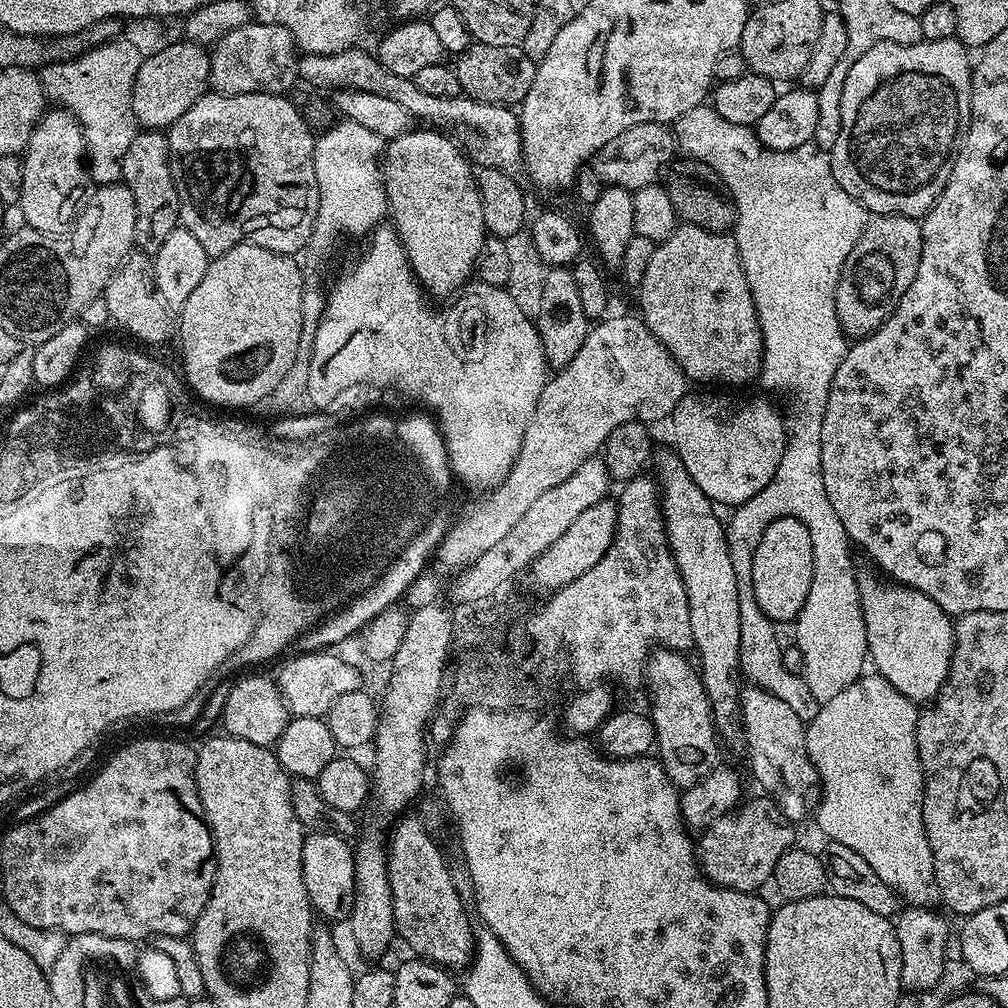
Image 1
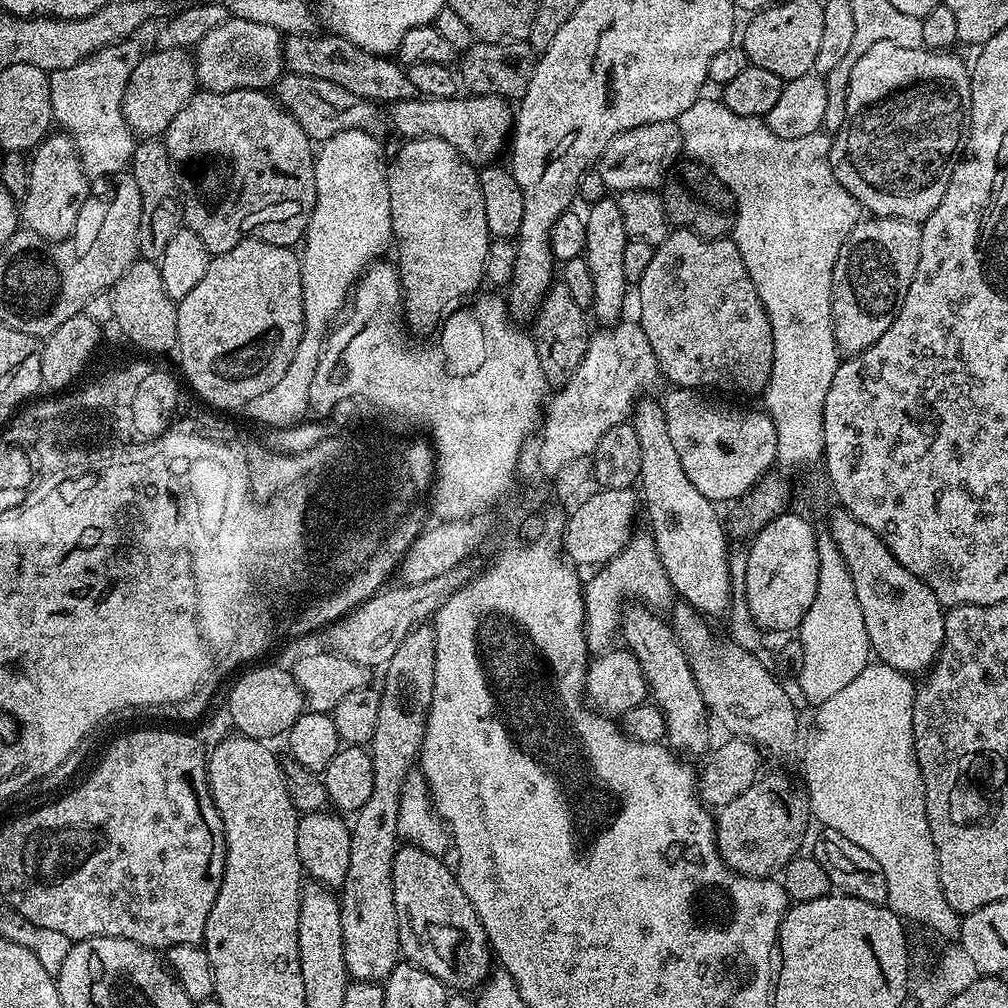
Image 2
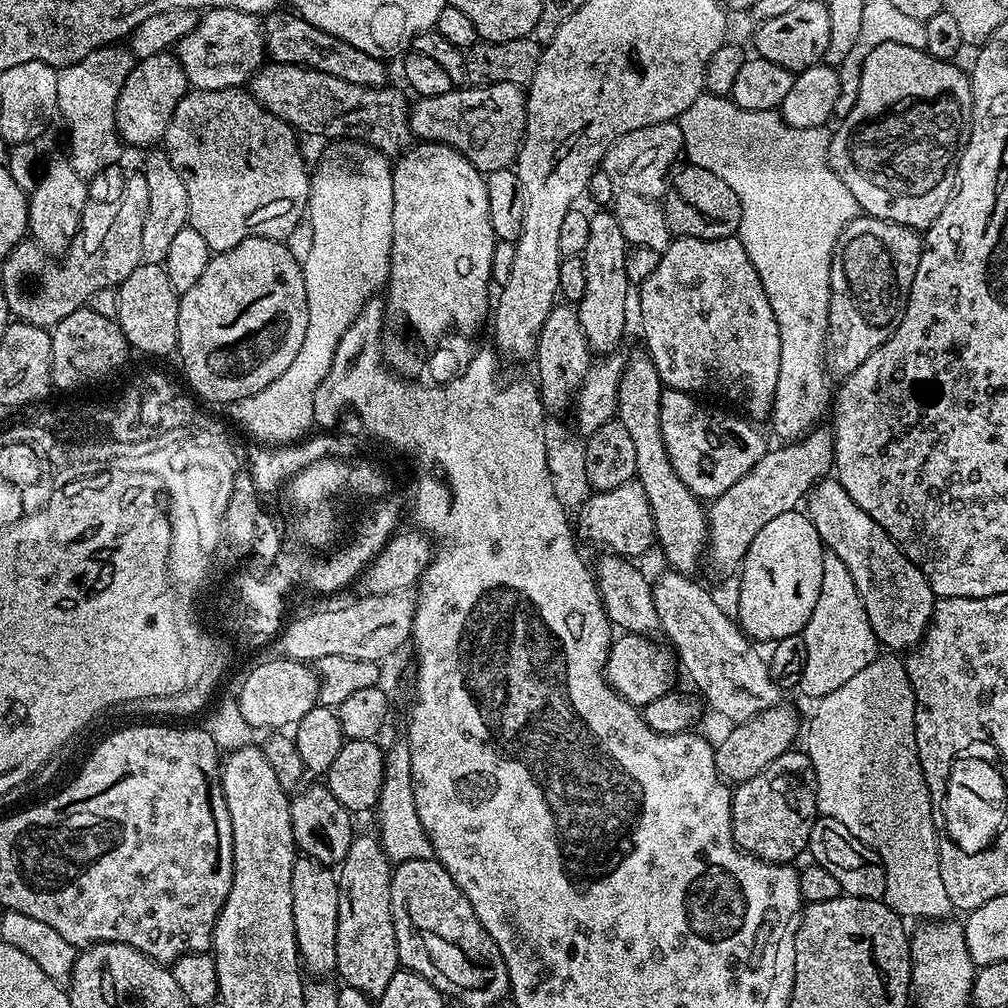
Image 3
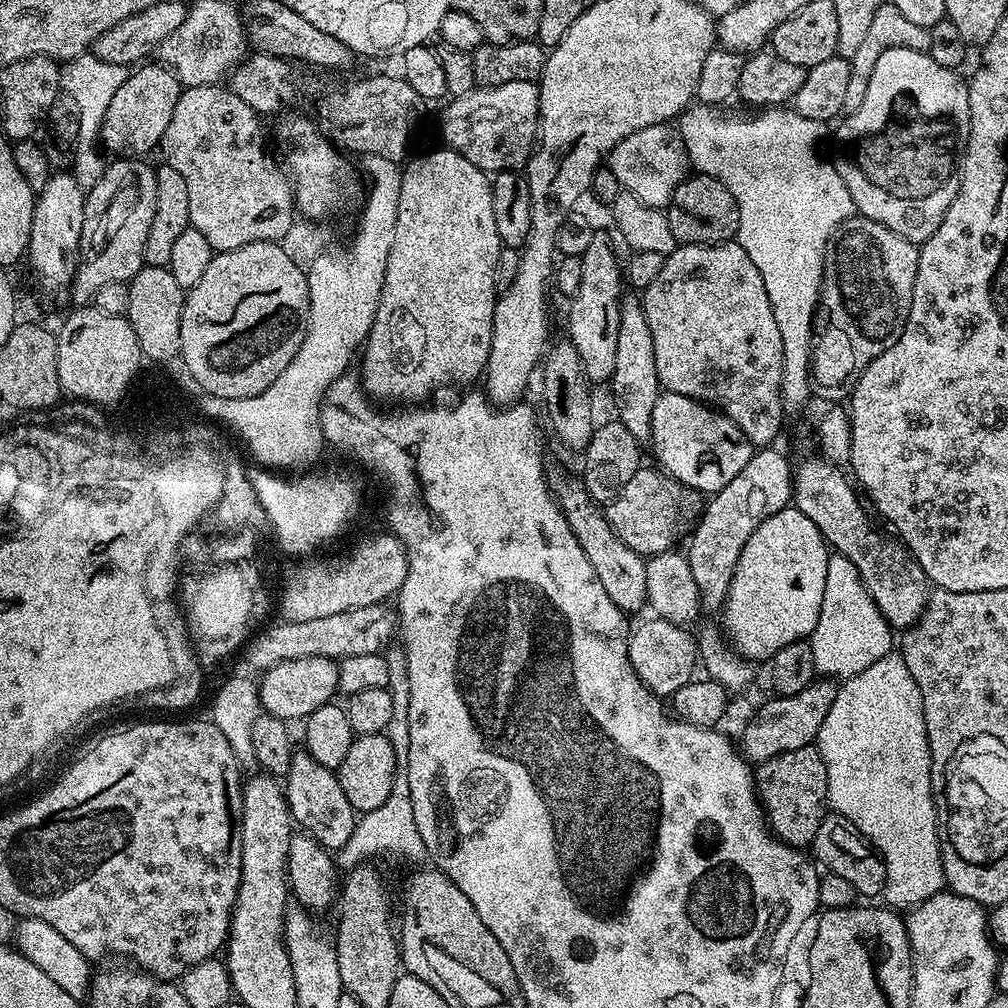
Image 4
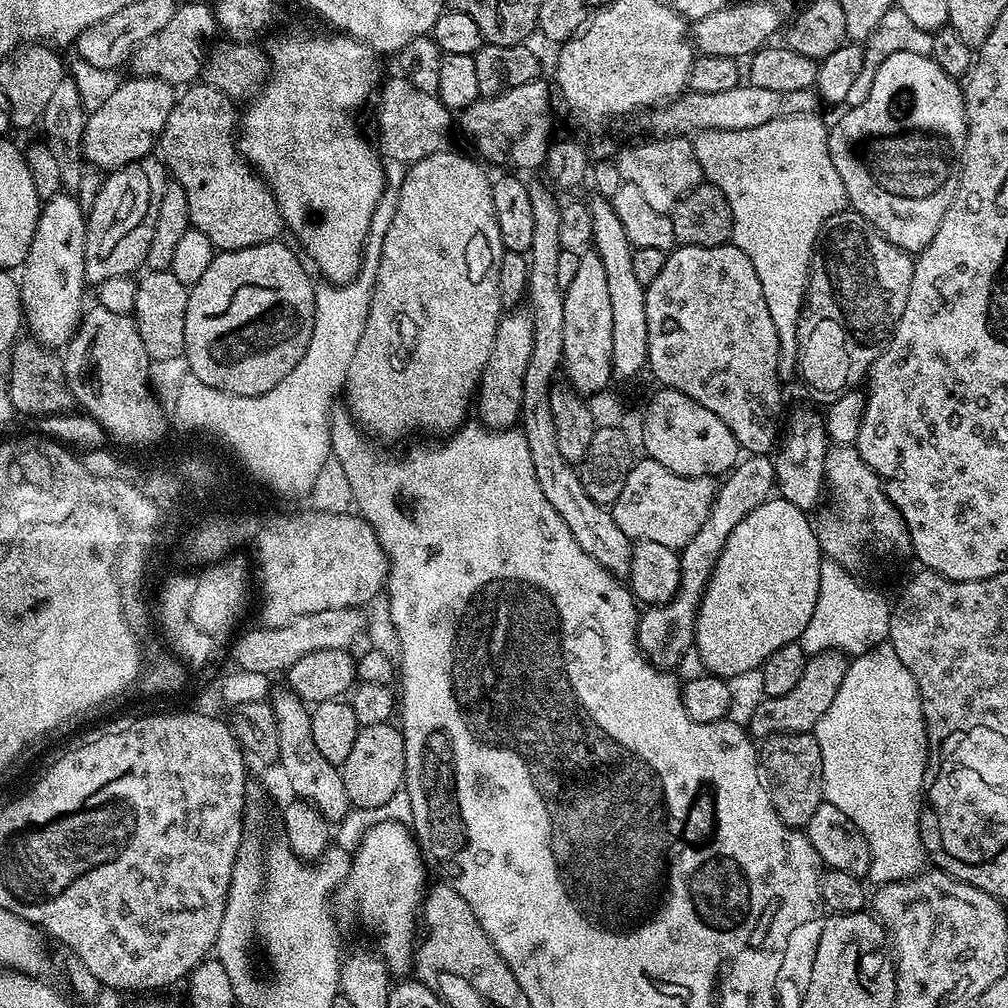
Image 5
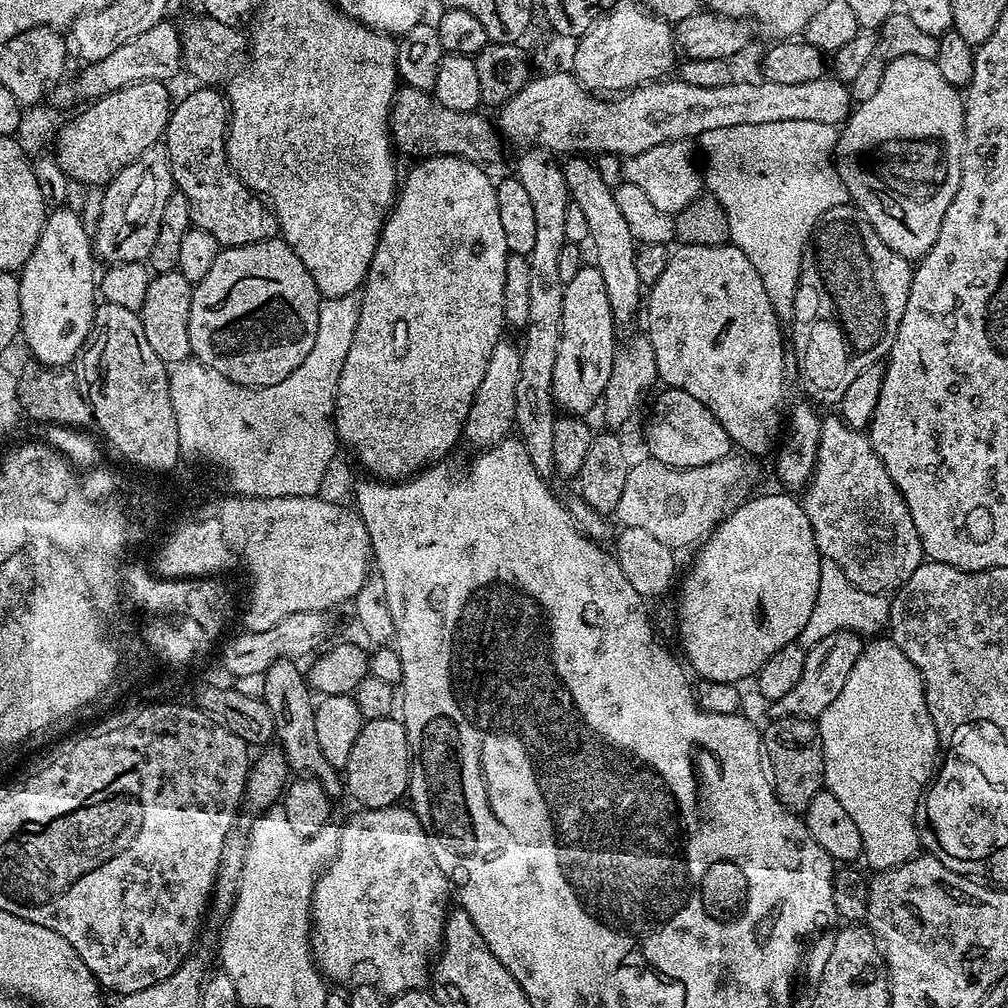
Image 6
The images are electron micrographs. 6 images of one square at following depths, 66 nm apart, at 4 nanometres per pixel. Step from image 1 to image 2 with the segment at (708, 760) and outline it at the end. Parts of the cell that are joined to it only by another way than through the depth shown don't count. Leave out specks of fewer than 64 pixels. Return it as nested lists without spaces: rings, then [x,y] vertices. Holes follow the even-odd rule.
[[[628,606],[622,612],[622,640],[642,666],[648,680],[651,703],[664,713],[667,747],[684,758],[703,757],[709,751],[708,720],[710,713],[704,705],[698,682],[694,682],[692,664],[688,660],[671,623],[659,620],[657,613],[647,606]]]

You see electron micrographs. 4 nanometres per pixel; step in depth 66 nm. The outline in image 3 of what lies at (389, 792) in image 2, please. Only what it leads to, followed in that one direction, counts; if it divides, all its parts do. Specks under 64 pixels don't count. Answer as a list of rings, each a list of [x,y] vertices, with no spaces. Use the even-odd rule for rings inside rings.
[[[375,831],[353,835],[350,850],[346,858],[338,865],[338,958],[336,959],[337,977],[341,976],[344,984],[354,986],[354,990],[362,990],[362,994],[379,998],[390,978],[400,968],[398,946],[394,938],[394,914],[390,902],[390,882],[394,864],[389,860],[381,839]]]

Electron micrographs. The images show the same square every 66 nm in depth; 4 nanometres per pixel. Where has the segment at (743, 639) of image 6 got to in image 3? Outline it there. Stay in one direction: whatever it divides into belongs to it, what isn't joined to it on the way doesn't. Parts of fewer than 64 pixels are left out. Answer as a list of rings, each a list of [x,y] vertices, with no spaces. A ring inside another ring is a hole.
[[[800,510],[778,514],[778,518],[758,530],[758,535],[754,542],[750,542],[750,550],[746,550],[744,562],[738,569],[738,623],[745,636],[756,642],[775,642],[788,635],[803,633],[814,610],[814,602],[818,602],[818,590],[822,590],[825,551],[812,519]]]

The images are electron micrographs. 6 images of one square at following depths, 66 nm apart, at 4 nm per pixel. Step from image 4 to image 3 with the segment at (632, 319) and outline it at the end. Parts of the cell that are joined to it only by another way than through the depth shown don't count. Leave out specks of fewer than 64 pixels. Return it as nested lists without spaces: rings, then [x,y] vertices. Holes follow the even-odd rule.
[[[639,350],[624,362],[624,373],[618,382],[618,398],[616,399],[615,419],[620,420],[626,426],[627,433],[631,435],[631,441],[635,447],[635,461],[637,462],[635,479],[640,481],[642,490],[646,490],[646,498],[650,502],[650,510],[656,527],[656,544],[664,551],[668,559],[667,567],[673,572],[685,574],[695,573],[695,568],[700,564],[700,555],[703,557],[708,542],[708,514],[705,505],[699,496],[688,489],[686,482],[678,478],[674,466],[670,466],[670,458],[666,454],[666,442],[662,442],[662,424],[660,422],[660,394],[662,385],[660,375],[654,366],[654,362],[648,357],[647,351]]]

